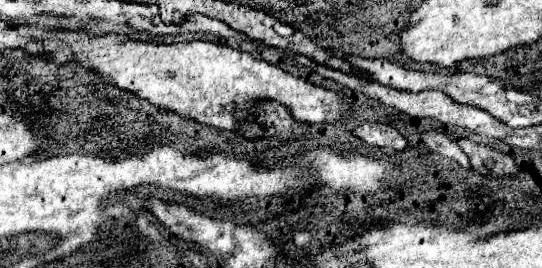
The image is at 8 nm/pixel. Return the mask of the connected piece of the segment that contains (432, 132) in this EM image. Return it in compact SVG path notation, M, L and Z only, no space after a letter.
M428 129L428 131L420 131L420 141L424 145L428 145L428 149L432 151L438 151L442 155L448 155L450 159L454 159L458 165L462 165L464 169L470 169L470 163L468 163L468 157L462 153L462 149L442 131L436 131L436 129Z

